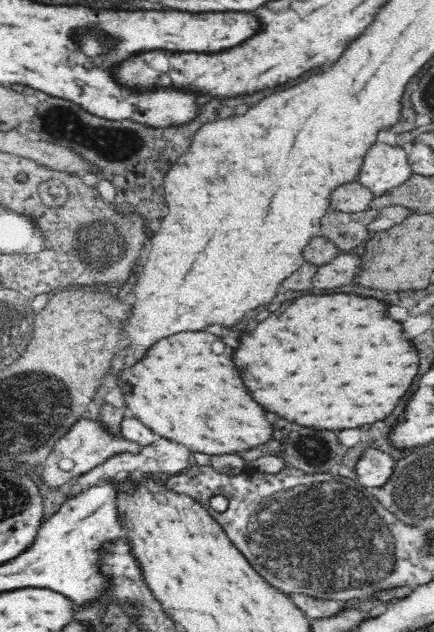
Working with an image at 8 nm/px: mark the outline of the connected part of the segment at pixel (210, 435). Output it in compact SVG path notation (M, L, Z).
M183 331L159 339L141 361L121 369L115 377L117 388L123 396L125 409L145 427L159 431L161 438L183 443L190 451L201 451L207 455L235 453L271 439L271 425L263 419L263 409L247 395L235 367L231 365L231 347L223 345L219 353L213 351L217 337L203 331Z

